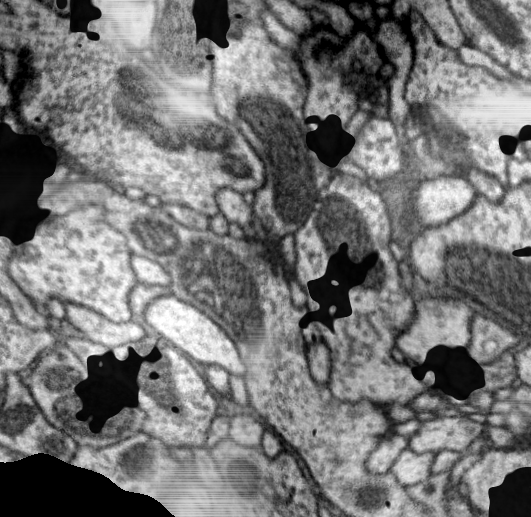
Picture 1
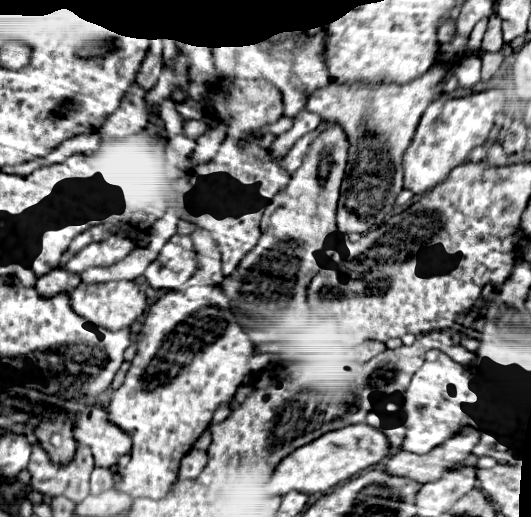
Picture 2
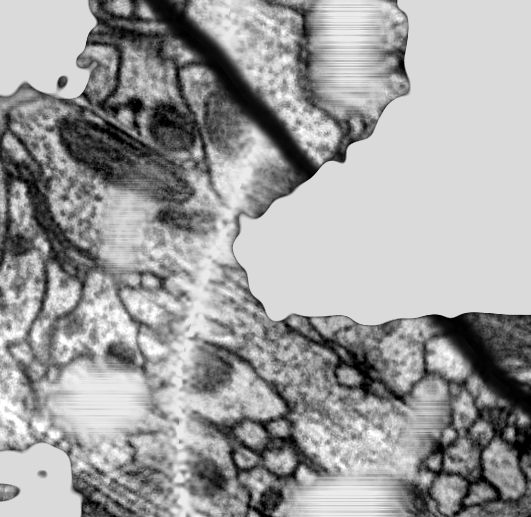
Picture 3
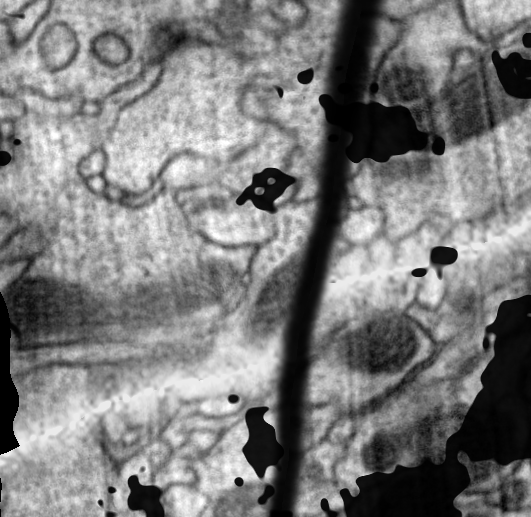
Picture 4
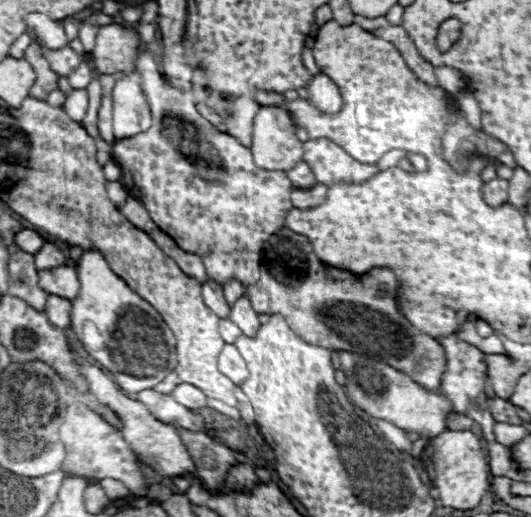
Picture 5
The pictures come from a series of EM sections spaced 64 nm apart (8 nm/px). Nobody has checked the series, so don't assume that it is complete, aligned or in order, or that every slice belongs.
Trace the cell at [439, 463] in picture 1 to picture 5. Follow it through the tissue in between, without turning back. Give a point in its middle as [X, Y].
[17, 50]

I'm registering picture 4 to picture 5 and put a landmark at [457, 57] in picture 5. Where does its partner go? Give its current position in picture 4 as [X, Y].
[134, 38]

